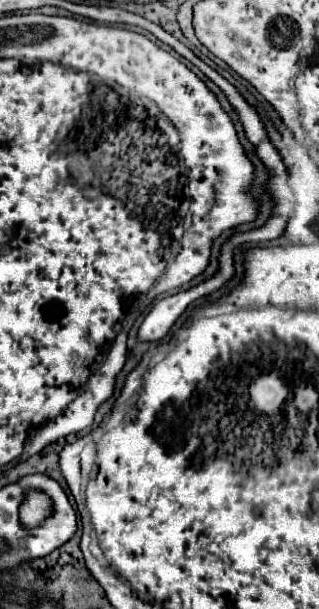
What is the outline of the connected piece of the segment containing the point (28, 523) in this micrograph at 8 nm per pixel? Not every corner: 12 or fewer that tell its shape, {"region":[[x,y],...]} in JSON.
{"region":[[40,491],[26,495],[20,507],[24,527],[34,527],[52,509]]}

